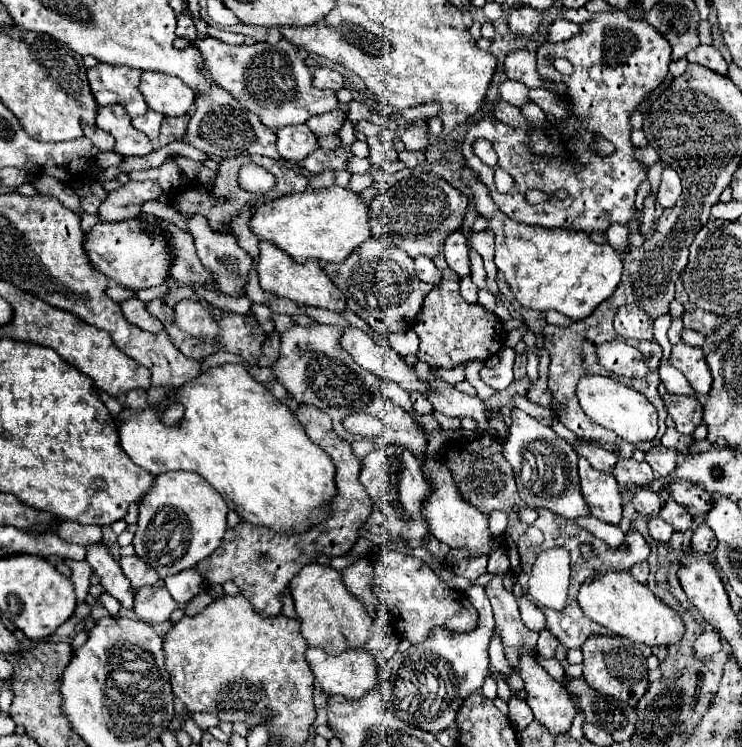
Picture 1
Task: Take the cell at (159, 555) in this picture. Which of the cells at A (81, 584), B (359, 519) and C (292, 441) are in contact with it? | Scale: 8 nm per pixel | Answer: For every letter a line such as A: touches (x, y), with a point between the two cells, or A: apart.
A: apart
B: touches (215, 549)
C: touches (202, 479)

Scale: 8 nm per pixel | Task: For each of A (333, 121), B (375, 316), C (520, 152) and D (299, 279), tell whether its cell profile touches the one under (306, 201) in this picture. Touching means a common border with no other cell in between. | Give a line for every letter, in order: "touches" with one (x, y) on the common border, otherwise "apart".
A: apart
B: touches (349, 253)
C: apart
D: touches (289, 256)

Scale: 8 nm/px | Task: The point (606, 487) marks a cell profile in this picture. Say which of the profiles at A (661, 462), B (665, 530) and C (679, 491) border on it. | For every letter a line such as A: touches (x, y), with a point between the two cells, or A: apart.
A: apart
B: apart
C: apart

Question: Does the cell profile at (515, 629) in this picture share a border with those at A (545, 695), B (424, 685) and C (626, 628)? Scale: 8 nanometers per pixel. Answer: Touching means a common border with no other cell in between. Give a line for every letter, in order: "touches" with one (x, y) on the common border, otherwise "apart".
A: touches (520, 656)
B: touches (491, 608)
C: apart

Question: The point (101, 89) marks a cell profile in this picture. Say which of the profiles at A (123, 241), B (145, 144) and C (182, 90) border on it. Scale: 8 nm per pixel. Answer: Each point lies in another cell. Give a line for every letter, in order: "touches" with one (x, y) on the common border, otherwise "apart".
A: apart
B: touches (120, 105)
C: touches (140, 92)

